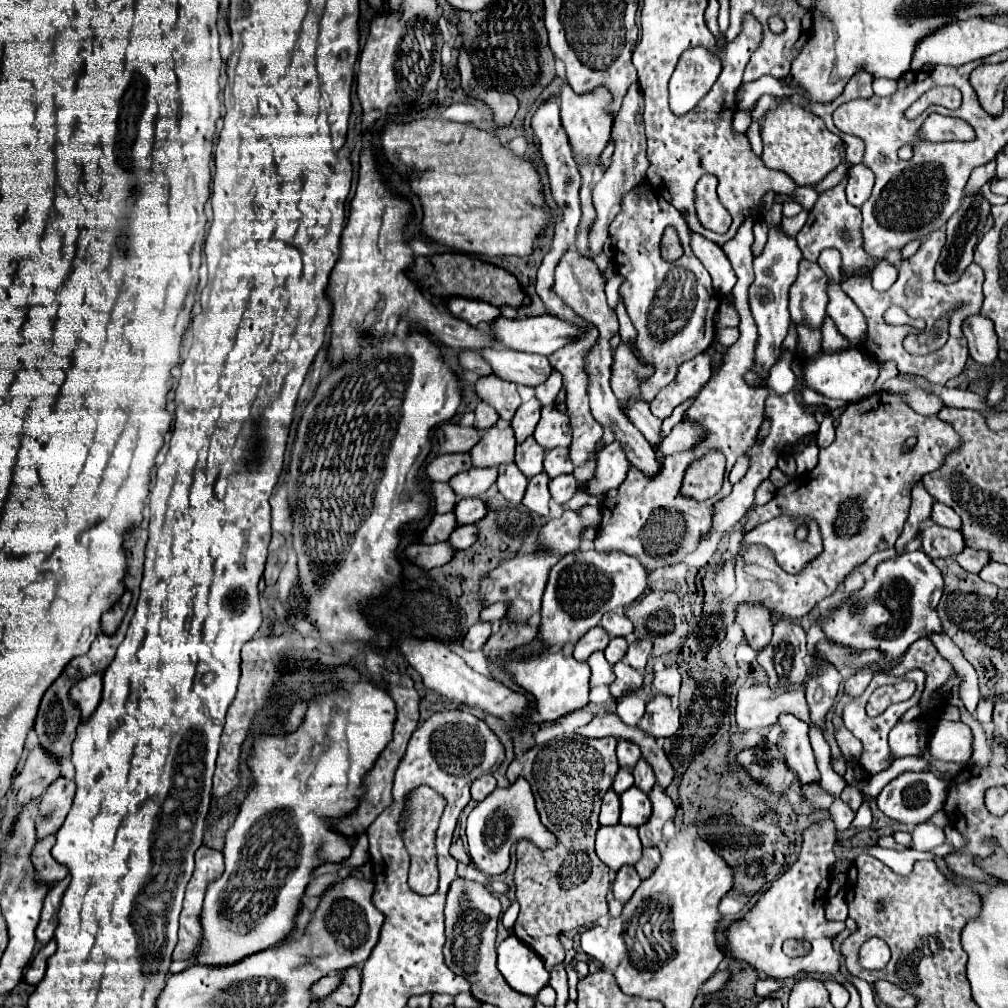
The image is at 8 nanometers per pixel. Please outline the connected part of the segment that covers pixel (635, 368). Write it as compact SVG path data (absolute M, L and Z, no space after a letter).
M620 344L614 350L614 366L612 366L612 390L624 410L624 402L628 398L640 398L640 382L646 382L652 376L652 368L642 366L632 354L628 344Z

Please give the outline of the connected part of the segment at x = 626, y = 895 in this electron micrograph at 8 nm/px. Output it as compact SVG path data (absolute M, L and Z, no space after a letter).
M624 866L624 868L620 868L618 870L618 874L616 874L616 880L614 880L614 884L612 884L612 894L614 894L614 898L618 900L618 902L622 902L622 904L626 904L630 898L632 898L632 894L636 892L636 888L640 886L640 876L636 874L636 870L634 870L634 866Z

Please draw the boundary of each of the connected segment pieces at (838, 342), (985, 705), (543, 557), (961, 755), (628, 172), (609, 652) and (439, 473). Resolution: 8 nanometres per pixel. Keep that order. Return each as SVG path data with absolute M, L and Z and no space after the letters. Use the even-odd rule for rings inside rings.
M826 318L822 324L822 350L836 350L836 348L844 348L844 346L848 348L848 340L842 334L838 334L832 320Z
M980 700L978 710L976 710L976 720L980 724L990 724L992 722L992 708L994 708L992 700Z
M538 550L532 552L518 552L514 558L502 562L496 570L492 570L482 582L480 582L480 594L486 602L486 606L502 600L510 600L508 618L512 622L528 622L534 612L540 610L540 600L544 594L544 586L548 580L550 568L558 562L556 554L538 554Z
M940 720L928 738L932 758L966 766L972 756L972 732L962 722Z
M634 126L618 128L614 138L616 138L616 150L614 150L612 162L592 190L592 202L594 202L594 208L596 208L596 222L590 228L590 250L592 250L592 254L600 254L600 250L604 248L604 242L608 238L608 226L610 226L612 218L620 212L620 198L628 190L632 190L636 184L644 182L646 168L648 168L644 128L634 128Z
M612 638L610 640L610 644L606 646L606 660L614 666L616 662L620 662L622 658L624 658L624 654L626 654L626 650L628 650L628 642L626 642L626 638Z
M464 452L464 454L442 454L442 456L436 456L432 460L432 464L428 464L426 474L434 482L448 482L452 476L456 476L468 468L472 468L472 460L470 460L468 452Z

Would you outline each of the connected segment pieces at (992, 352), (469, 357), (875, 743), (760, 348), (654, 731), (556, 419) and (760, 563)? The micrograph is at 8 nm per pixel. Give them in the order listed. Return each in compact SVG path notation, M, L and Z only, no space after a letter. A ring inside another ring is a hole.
M970 316L964 322L964 336L968 340L970 356L978 364L994 364L998 360L998 344L996 344L996 332L988 318L982 316Z
M464 350L464 352L460 352L460 366L462 366L464 370L476 372L478 376L488 376L488 374L492 374L492 368L486 366L482 354L480 354L480 352L474 352L474 350Z
M910 670L910 672L904 674L904 676L888 676L888 674L884 674L884 672L876 672L874 678L872 678L872 682L868 684L866 692L864 692L862 696L854 698L852 702L848 702L848 704L844 706L844 710L842 710L842 720L844 720L846 728L848 728L848 730L862 742L862 748L864 748L862 754L860 754L860 762L858 762L858 764L860 764L860 768L862 768L862 772L864 772L866 776L874 776L874 774L878 774L878 772L882 772L882 770L886 770L886 768L892 766L894 756L892 756L890 746L888 746L888 732L896 726L896 722L902 718L902 714L904 714L910 706L914 706L914 704L920 702L920 696L922 696L922 692L924 692L924 682L926 682L926 674L924 674L924 670ZM900 680L914 680L914 682L918 684L914 696L912 696L910 700L906 700L906 702L896 704L896 706L888 706L888 708L884 710L882 716L868 718L866 712L864 712L864 706L866 706L870 694L872 694L878 686L884 686L884 684L890 684L890 682L900 682Z
M780 226L772 228L768 234L768 242L764 252L754 258L754 282L748 288L748 304L754 316L754 322L758 326L758 340L756 340L756 366L754 372L766 380L770 374L770 368L780 358L780 346L782 340L788 334L788 290L792 282L798 276L798 262L802 260L802 252L794 238L788 238L782 234Z
M654 694L646 704L646 712L638 722L638 728L656 738L672 736L680 728L680 710L672 702L672 698Z
M544 406L542 418L534 432L534 438L546 450L552 450L556 446L568 448L572 444L572 428L570 428L568 418L564 414L560 414L556 410L556 406Z
M876 392L870 398L864 398L862 402L850 404L844 414L840 416L840 426L836 428L836 440L828 446L820 450L820 460L818 466L802 476L796 476L794 480L790 480L790 484L786 484L784 488L776 490L774 498L764 504L764 506L756 506L756 518L754 512L748 518L748 522L742 528L742 534L746 534L748 530L756 528L762 522L768 522L780 514L790 514L790 516L810 516L818 522L820 532L822 532L822 540L824 540L824 552L812 562L808 564L808 568L802 574L790 576L790 574L780 574L780 568L772 568L772 554L760 554L762 548L758 546L744 546L740 542L740 552L736 556L736 582L738 588L732 596L728 596L722 602L722 618L728 616L730 612L736 610L736 604L742 602L760 602L764 604L772 616L788 616L792 620L808 614L820 600L828 598L830 594L834 594L838 590L838 586L844 582L844 578L858 568L860 564L864 564L874 552L892 548L900 536L900 530L908 518L908 506L910 506L910 490L916 482L922 480L924 474L938 470L944 464L944 458L952 452L960 448L960 436L954 432L954 428L942 420L938 420L938 416L920 416L914 410L910 410L906 406L906 402L894 394L886 394L886 392ZM914 436L916 448L910 452L902 452L902 444L906 442L906 438Z

